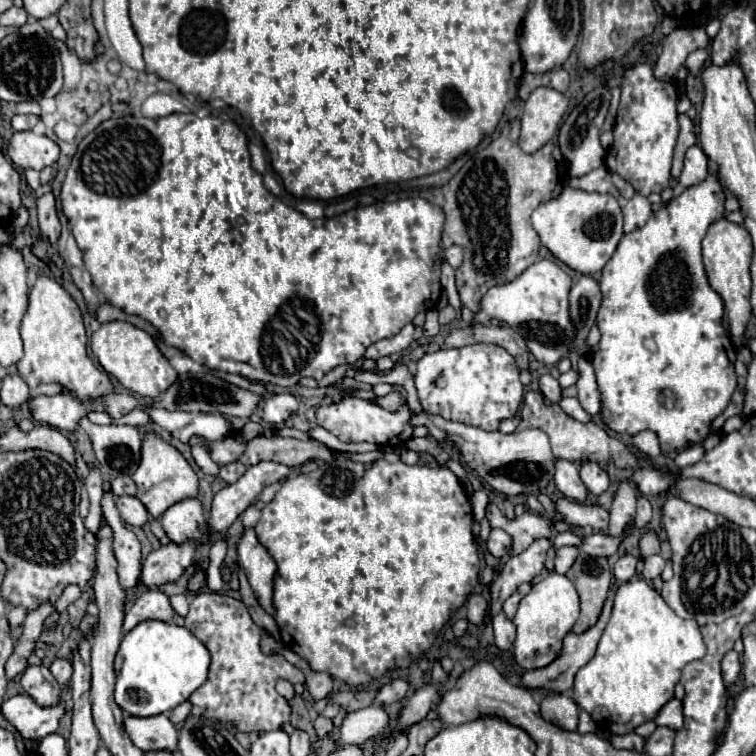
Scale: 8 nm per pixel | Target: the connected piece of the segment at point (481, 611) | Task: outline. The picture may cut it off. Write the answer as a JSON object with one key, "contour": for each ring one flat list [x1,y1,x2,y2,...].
{"contour":[[473,593,473,595,467,599,467,619,469,619,469,623,479,625,479,623,483,621,487,609,489,609,489,603,487,603,481,595]]}

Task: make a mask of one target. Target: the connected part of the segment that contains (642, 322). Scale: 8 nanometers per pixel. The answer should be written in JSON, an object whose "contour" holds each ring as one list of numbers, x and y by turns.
{"contour":[[709,169,709,177,703,183,685,189,665,203,639,231,623,235,617,251,603,267,599,281,603,293,597,315,601,341,591,349,591,363,601,393,601,419,611,431,621,435,637,435,645,429,653,431,659,437,663,453,703,443,713,419,725,411,737,389,733,369,735,349,723,327,723,299,711,289,701,259,701,239,711,221,725,215,723,205,725,193,717,171]]}

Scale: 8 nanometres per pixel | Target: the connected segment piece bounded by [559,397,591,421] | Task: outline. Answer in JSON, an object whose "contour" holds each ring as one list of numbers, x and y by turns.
{"contour":[[563,397,563,399,559,401,559,407,561,407,567,415,571,415,573,419,577,419,577,421,589,421,589,419,591,419,591,415,579,405,579,401,577,401,575,397]]}

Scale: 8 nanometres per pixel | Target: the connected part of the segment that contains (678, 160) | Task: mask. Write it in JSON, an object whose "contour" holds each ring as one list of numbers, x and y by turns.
{"contour":[[679,115,679,125,681,125,681,131,679,131,679,139,677,139,677,145,675,145,675,155,673,155,673,169,671,169,671,175,677,179,681,169,683,169,683,157,685,157,685,151,697,143,697,135,695,135,695,127,691,123,691,119,687,115]]}

